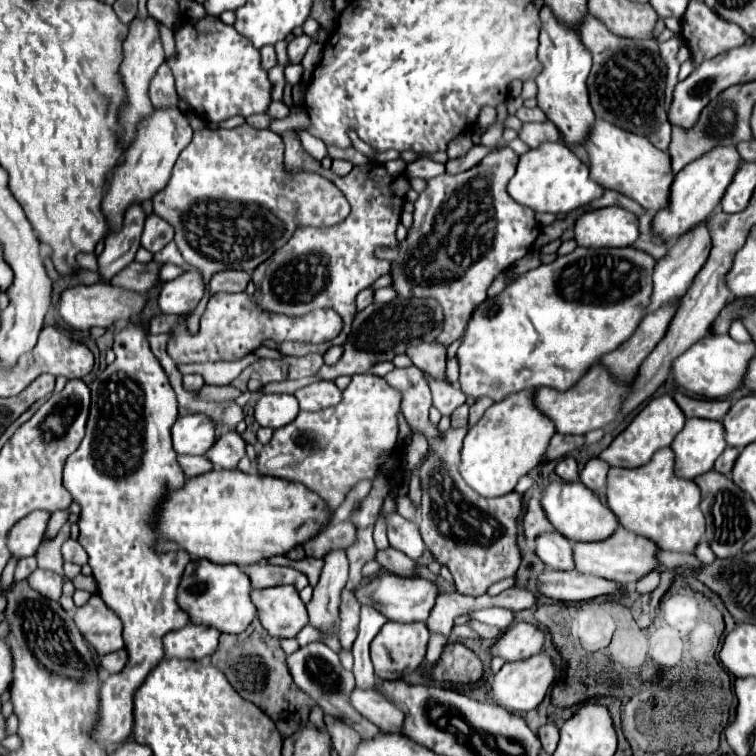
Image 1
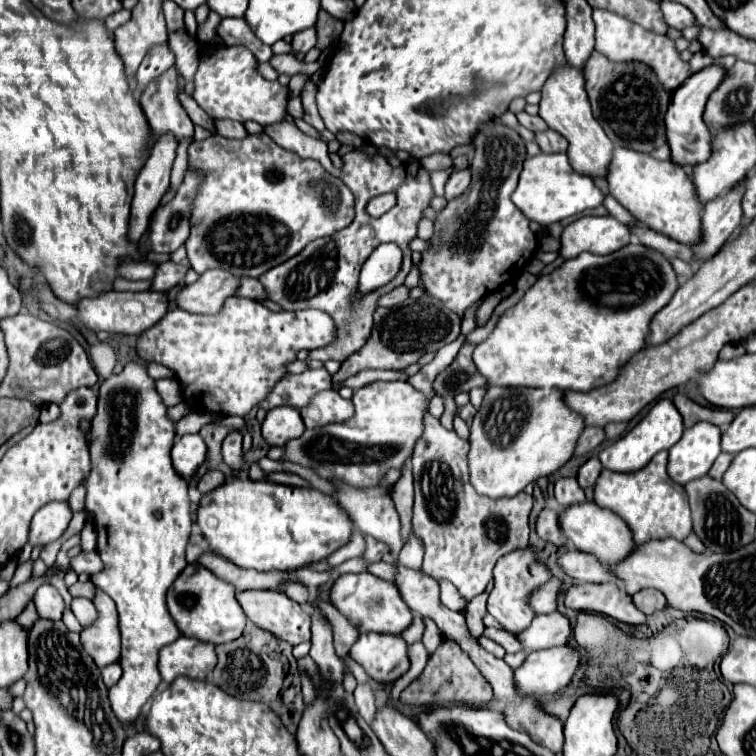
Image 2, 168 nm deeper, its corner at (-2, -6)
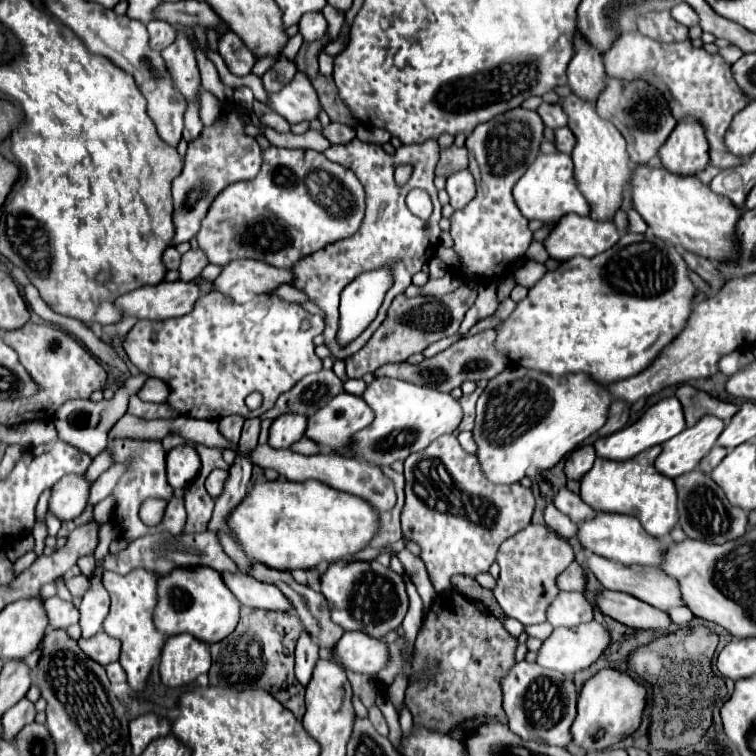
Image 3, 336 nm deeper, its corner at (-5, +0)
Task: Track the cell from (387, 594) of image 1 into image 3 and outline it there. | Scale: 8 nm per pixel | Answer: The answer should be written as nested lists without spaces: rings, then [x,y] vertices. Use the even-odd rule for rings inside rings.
[[[337,561],[319,577],[321,593],[327,599],[331,619],[345,631],[363,631],[371,637],[383,637],[397,629],[407,613],[405,581],[395,571],[377,561]]]

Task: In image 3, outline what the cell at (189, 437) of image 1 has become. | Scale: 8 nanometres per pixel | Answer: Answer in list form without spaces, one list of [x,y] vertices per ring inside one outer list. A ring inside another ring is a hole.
[[[179,445],[167,453],[167,481],[173,489],[187,489],[199,473],[199,457],[191,445]]]

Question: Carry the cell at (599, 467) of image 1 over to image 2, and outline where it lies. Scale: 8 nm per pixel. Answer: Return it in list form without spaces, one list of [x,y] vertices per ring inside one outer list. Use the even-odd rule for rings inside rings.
[[[592,455],[592,457],[580,467],[580,471],[578,471],[578,483],[580,483],[580,487],[582,487],[582,489],[594,487],[596,481],[598,481],[598,477],[600,477],[600,473],[602,473],[602,463],[600,463],[600,459],[598,459],[596,455]]]

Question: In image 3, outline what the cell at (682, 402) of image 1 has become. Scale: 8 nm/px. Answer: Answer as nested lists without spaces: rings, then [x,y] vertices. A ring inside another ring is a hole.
[[[687,383],[681,385],[675,391],[675,395],[677,395],[679,403],[683,405],[683,413],[685,413],[687,427],[693,427],[705,415],[715,415],[715,417],[719,417],[721,421],[727,423],[737,413],[737,405],[719,401],[719,399],[711,397],[709,393],[699,391],[699,389],[695,389],[695,387],[687,385]]]

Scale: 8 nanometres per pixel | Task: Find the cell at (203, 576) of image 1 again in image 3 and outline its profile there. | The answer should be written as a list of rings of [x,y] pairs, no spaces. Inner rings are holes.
[[[181,567],[173,569],[169,575],[159,577],[153,617],[159,633],[167,637],[189,633],[203,643],[217,643],[235,631],[239,621],[239,601],[225,587],[219,571],[211,567]]]

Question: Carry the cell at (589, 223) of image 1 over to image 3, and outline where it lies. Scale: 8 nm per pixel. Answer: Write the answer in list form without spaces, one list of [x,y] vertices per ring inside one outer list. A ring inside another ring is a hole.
[[[565,215],[543,241],[547,253],[555,261],[567,261],[575,255],[595,257],[619,239],[613,221],[593,221],[591,217]]]

